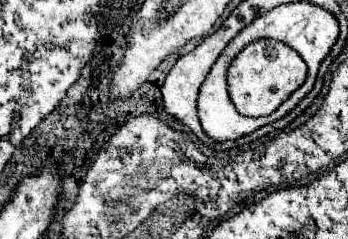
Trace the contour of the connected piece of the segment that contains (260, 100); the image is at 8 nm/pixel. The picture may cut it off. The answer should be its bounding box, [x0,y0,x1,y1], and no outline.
[227,39,307,117]

